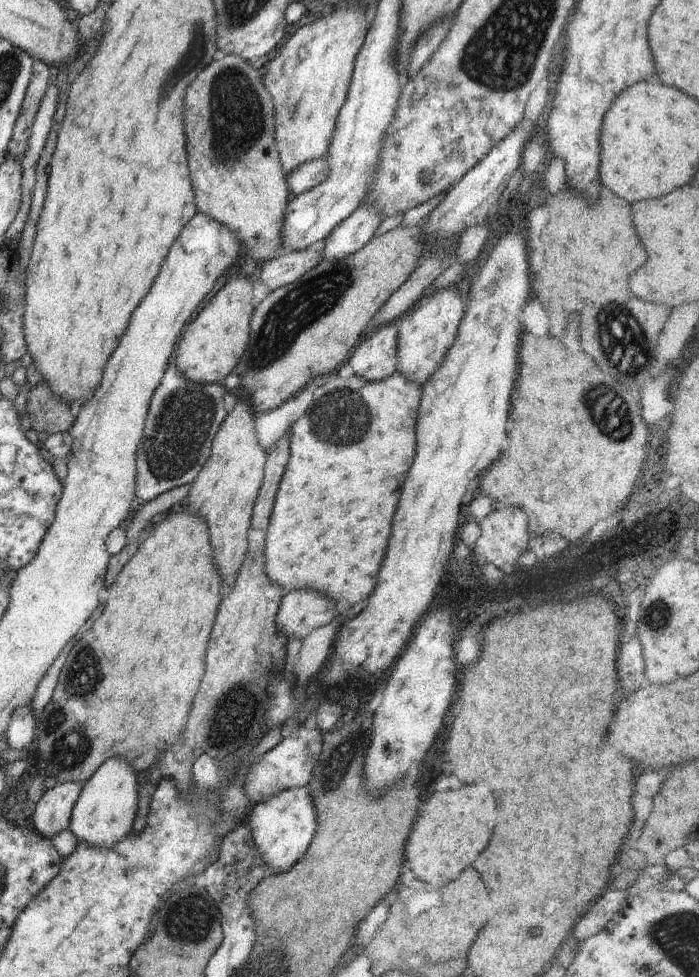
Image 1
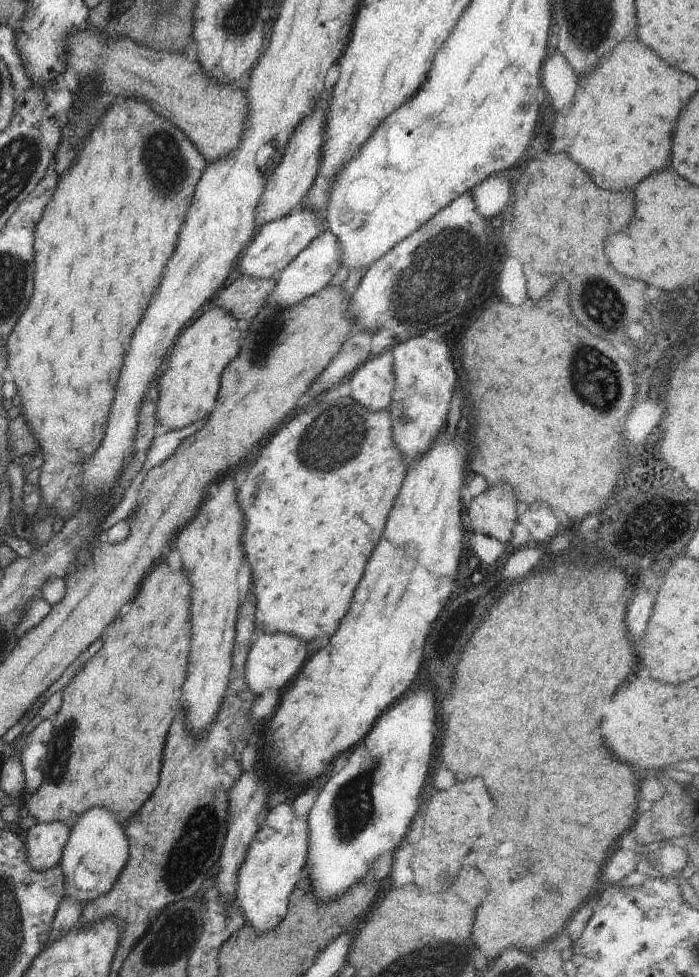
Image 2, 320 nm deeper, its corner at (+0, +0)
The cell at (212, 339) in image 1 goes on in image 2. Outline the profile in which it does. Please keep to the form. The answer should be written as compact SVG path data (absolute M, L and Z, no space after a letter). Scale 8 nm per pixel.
M220 307L204 312L176 338L158 380L156 424L177 431L206 419L216 406L223 370L239 355L243 325Z

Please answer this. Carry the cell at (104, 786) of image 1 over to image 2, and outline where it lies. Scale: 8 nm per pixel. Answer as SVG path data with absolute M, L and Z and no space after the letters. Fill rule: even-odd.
M91 808L86 811L71 828L59 862L61 871L64 874L64 896L88 905L99 896L110 892L128 860L128 853L129 846L123 826L116 822L116 818L112 816L111 812L108 812L108 808ZM78 864L84 864L90 872L100 876L98 886L90 894L78 894L78 888L68 888L68 880L74 878L74 870L78 868Z

